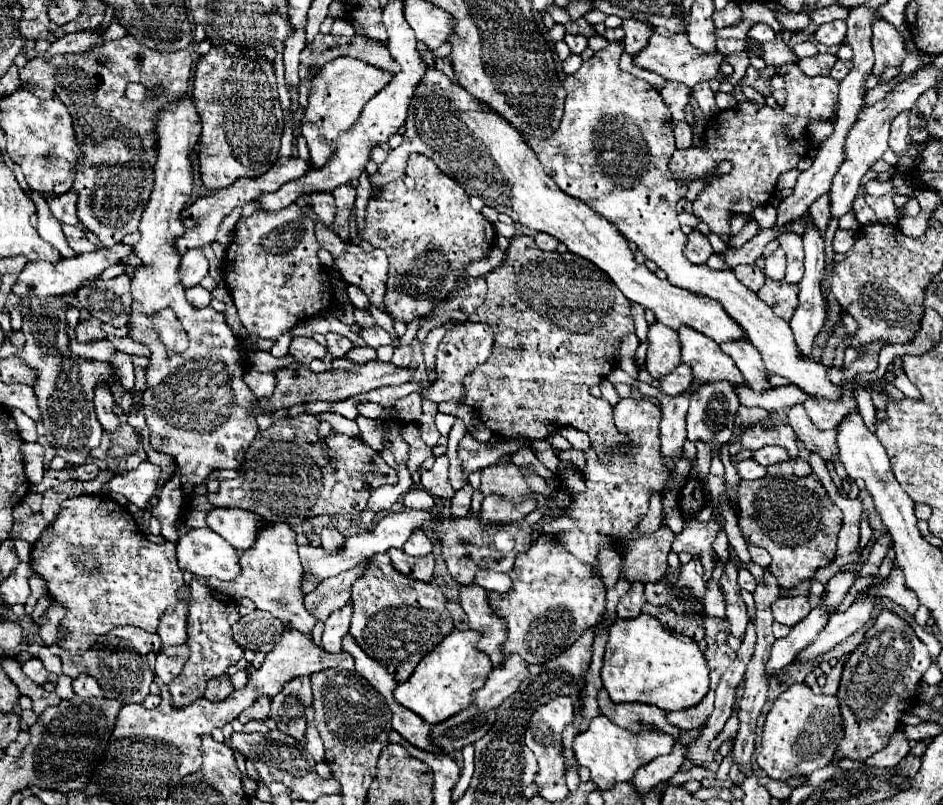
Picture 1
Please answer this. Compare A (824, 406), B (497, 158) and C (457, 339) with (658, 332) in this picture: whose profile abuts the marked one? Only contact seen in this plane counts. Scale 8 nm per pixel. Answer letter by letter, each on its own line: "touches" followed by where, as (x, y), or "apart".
A: apart
B: touches (667, 325)
C: apart

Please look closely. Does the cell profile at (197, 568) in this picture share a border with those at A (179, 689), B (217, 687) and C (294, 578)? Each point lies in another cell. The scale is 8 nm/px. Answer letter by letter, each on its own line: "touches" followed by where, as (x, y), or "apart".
A: touches (199, 576)
B: apart
C: touches (230, 579)

